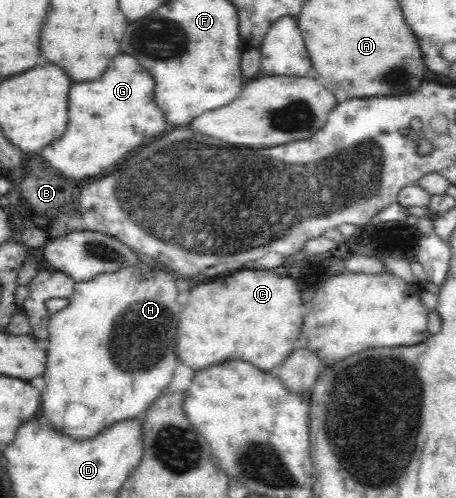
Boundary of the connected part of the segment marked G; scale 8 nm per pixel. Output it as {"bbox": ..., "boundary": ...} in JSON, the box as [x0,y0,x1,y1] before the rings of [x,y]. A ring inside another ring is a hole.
{"bbox":[39,53,168,179],"boundary":[[[120,53],[112,59],[114,63],[106,73],[96,81],[73,83],[70,86],[68,97],[68,126],[61,139],[43,147],[39,152],[40,157],[48,163],[51,169],[56,169],[60,175],[68,179],[95,179],[102,175],[108,175],[110,169],[120,161],[120,157],[126,157],[128,151],[146,145],[152,137],[158,137],[166,131],[168,123],[162,115],[162,110],[155,103],[154,77],[142,69],[142,65],[126,53]]]}

